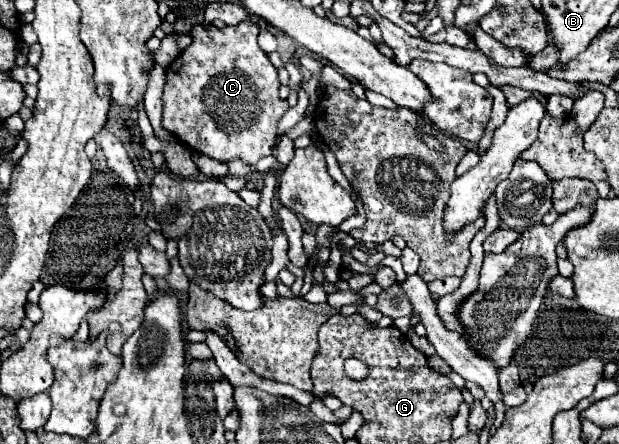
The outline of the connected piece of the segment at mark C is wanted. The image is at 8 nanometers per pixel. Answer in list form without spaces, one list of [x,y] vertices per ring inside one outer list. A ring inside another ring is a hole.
[[[242,20],[236,26],[224,26],[222,30],[216,26],[204,28],[198,24],[190,34],[192,44],[166,68],[162,128],[182,144],[186,142],[194,152],[206,154],[218,162],[242,160],[246,164],[256,164],[260,158],[272,154],[272,148],[278,142],[278,120],[288,110],[288,102],[278,98],[278,70],[256,42],[258,26],[250,20]]]

